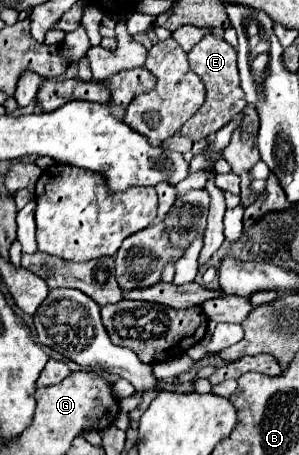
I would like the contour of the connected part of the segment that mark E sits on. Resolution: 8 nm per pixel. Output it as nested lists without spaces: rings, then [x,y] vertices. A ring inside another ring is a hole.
[[[208,33],[188,53],[188,63],[190,63],[190,69],[202,79],[206,87],[206,99],[204,99],[204,105],[194,113],[194,117],[188,119],[188,123],[184,123],[182,135],[192,137],[192,139],[206,139],[218,129],[222,129],[226,123],[230,123],[246,107],[244,91],[240,87],[238,67],[236,67],[236,49],[228,45],[222,37]]]

